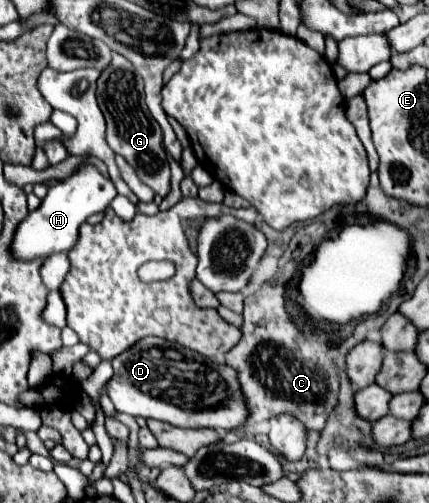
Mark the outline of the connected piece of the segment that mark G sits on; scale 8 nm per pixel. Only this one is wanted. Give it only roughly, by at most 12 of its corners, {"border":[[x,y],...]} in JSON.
{"border":[[113,53],[97,79],[107,145],[157,195],[171,189],[143,79]]}

